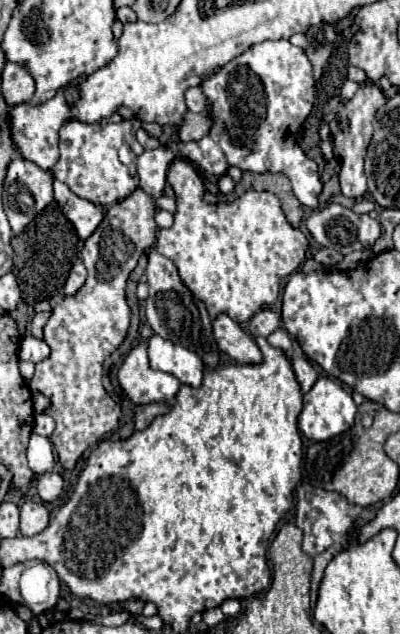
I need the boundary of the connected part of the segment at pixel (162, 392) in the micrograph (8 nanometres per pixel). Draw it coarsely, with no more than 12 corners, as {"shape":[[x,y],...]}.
{"shape":[[145,342],[119,368],[119,384],[135,404],[173,400],[175,376],[149,366]]}

